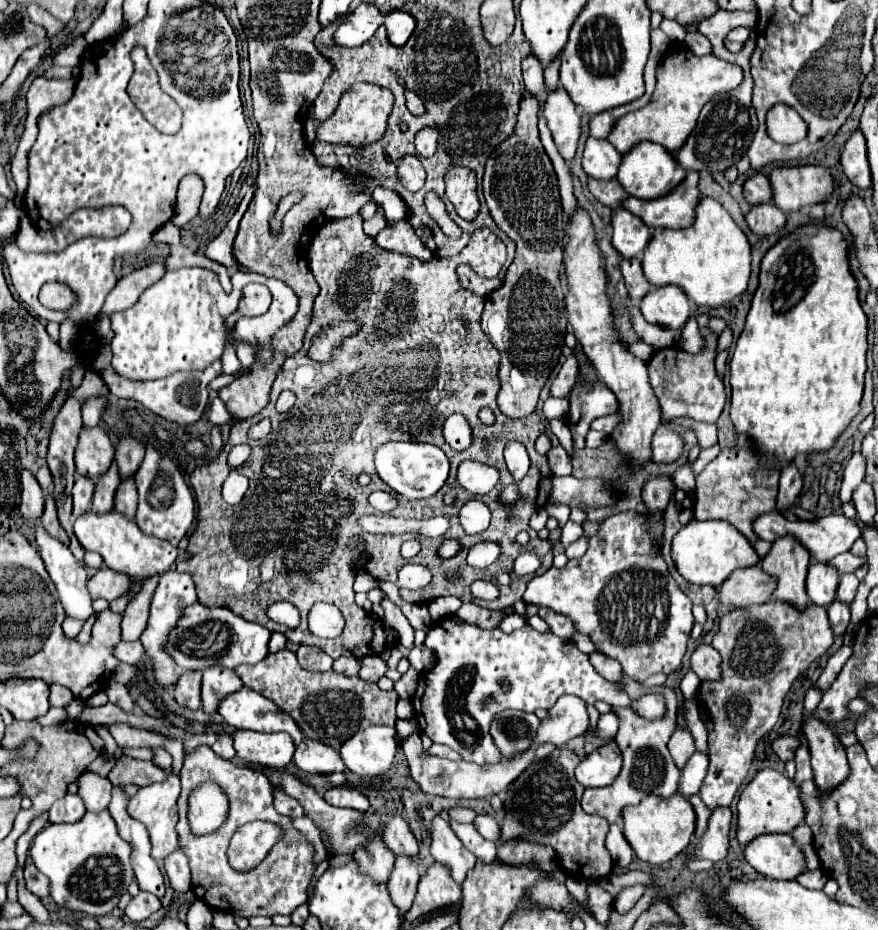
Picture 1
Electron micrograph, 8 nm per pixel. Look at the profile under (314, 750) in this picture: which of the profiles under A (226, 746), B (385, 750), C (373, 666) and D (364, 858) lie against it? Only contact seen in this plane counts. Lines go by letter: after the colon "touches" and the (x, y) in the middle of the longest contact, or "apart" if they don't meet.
A: apart
B: touches (342, 760)
C: apart
D: apart

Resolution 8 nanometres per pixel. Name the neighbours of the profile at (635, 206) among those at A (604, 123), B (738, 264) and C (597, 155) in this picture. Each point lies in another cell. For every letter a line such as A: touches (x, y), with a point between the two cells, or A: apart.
A: apart
B: touches (684, 226)
C: apart

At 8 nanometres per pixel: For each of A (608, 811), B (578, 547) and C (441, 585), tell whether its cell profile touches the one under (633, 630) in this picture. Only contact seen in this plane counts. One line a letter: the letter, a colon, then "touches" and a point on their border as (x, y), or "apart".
A: touches (630, 678)
B: touches (582, 554)
C: touches (526, 586)

